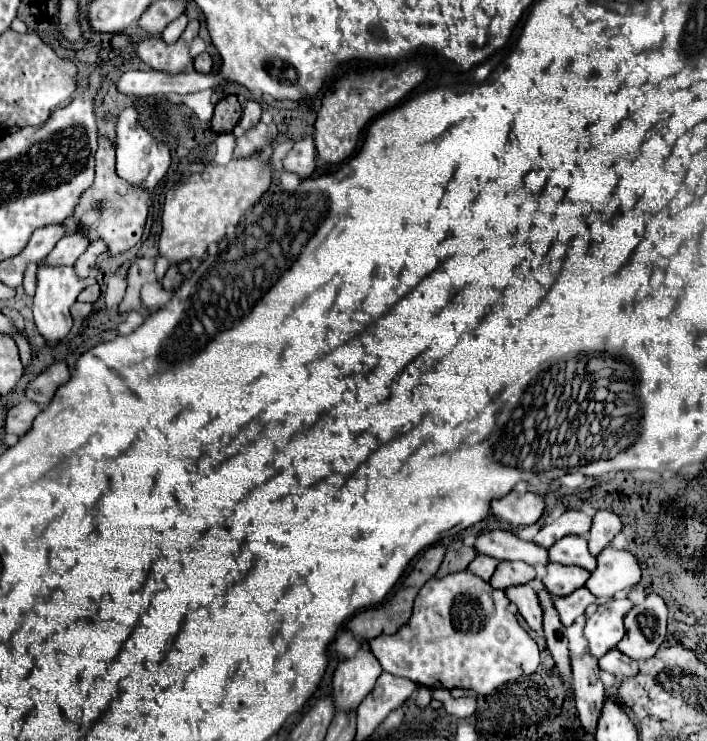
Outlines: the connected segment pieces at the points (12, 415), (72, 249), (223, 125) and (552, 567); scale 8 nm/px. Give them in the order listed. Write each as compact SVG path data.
M20 401L8 409L6 415L6 433L26 435L34 423L34 419L42 413L42 407L34 401Z
M78 229L74 235L62 237L58 241L58 245L50 251L50 255L42 263L54 265L54 267L72 265L74 259L78 259L86 251L86 247L88 247L88 237Z
M226 95L220 99L214 107L214 117L212 117L212 129L218 133L228 133L234 129L234 125L242 117L242 107L238 103L236 95Z
M548 563L548 573L542 579L546 589L556 595L556 597L566 597L572 591L580 589L590 573L582 567L568 567L568 565L558 565L558 563Z

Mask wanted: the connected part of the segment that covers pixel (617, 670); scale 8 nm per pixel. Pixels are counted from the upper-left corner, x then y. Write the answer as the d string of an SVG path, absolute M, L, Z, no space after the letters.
M618 649L608 651L604 657L600 657L600 669L616 675L618 679L622 677L630 677L638 673L638 663L634 659L630 659L628 655L624 655Z

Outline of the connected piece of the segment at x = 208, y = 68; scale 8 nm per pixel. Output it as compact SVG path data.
M200 53L196 59L194 59L194 69L200 71L200 73L212 73L212 57L208 53Z

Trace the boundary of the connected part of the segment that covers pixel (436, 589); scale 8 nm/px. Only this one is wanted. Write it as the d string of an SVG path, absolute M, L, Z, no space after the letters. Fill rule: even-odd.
M468 571L450 573L442 579L432 577L418 593L410 623L394 635L380 635L370 641L374 657L382 669L406 677L432 689L472 689L490 695L500 685L528 677L540 665L536 641L508 611L504 591L490 587L484 579ZM476 603L482 609L482 627L476 631Z

